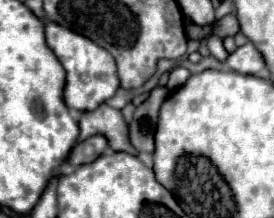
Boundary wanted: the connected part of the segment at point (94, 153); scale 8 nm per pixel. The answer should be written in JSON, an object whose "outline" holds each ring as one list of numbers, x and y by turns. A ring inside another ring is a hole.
{"outline":[[92,136,84,142,78,142,72,152,68,154,68,164,72,166,80,166,80,164,88,164,88,162,94,162,100,154,108,152,108,142,104,136]]}

